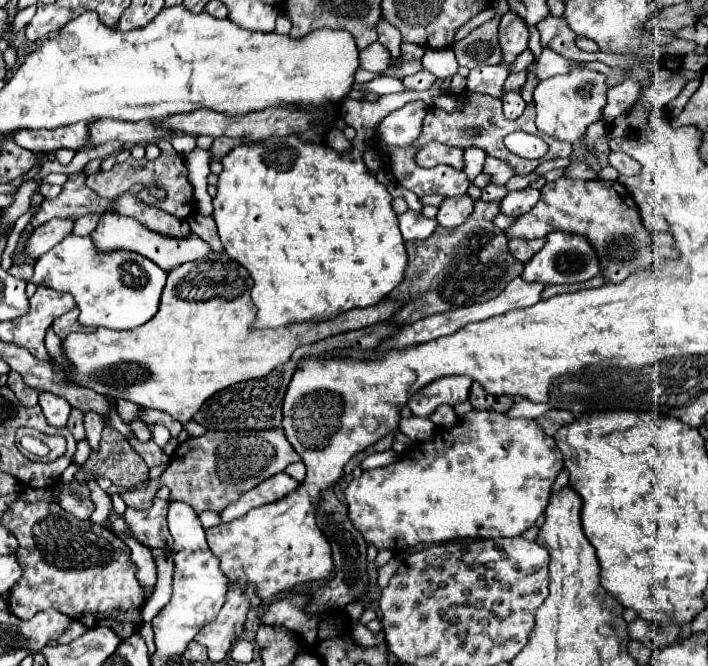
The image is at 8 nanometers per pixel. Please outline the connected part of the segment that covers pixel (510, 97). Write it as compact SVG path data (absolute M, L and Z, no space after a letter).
M505 93L505 97L501 101L503 101L503 113L509 119L521 117L521 113L523 113L523 109L527 105L519 93Z

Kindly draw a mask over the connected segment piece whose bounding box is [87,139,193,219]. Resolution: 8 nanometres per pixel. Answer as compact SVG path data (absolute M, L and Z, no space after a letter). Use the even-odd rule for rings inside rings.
M161 139L161 155L155 159L155 161L149 161L149 159L133 159L129 157L127 161L123 163L117 163L111 171L99 171L95 175L89 175L87 177L87 187L93 189L95 193L99 193L101 197L105 199L115 199L119 197L121 193L125 193L131 185L135 183L143 183L145 187L149 185L157 185L157 187L163 187L165 191L165 197L163 199L157 199L153 197L146 189L136 194L138 199L141 199L147 205L157 205L161 207L163 211L179 217L179 219L187 219L191 213L193 213L193 193L189 189L189 181L187 181L187 173L185 173L185 163L183 163L183 157L173 149L173 145L165 139Z

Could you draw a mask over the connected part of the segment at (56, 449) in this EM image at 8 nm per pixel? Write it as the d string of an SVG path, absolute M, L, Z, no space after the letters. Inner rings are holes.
M17 429L15 436L17 447L23 455L33 461L40 461L42 459L28 452L21 446L20 441L23 435L33 435L33 437L41 439L41 441L51 449L51 453L47 455L47 461L53 461L53 459L61 457L61 455L65 453L65 449L67 449L67 441L65 441L65 437L61 437L61 435L45 435L45 433L41 433L35 429Z

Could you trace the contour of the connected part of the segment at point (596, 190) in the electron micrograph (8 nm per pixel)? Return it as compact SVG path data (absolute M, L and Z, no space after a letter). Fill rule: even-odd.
M555 179L549 181L541 189L541 201L525 215L517 217L517 221L505 231L509 239L537 239L537 237L547 237L553 231L565 231L571 235L581 235L585 237L591 247L595 249L597 257L601 257L601 275L609 283L621 283L625 281L631 273L647 269L647 241L651 243L651 237L641 221L639 209L631 197L631 193L621 185L619 181L603 181L603 179L591 179L591 181L575 181L575 179Z

